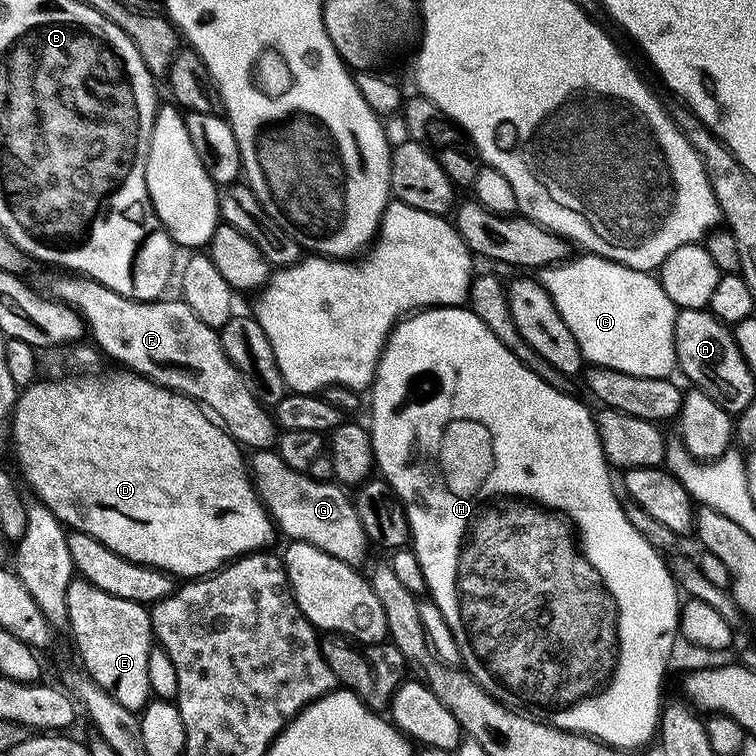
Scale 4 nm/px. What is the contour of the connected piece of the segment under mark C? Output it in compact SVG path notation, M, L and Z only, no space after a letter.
M601 256L581 257L541 269L538 279L574 334L585 361L632 377L671 379L679 367L676 324L680 310L659 279Z

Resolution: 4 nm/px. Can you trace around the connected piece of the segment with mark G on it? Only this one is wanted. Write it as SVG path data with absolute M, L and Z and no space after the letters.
M260 450L251 457L250 471L252 483L256 485L256 492L260 495L260 501L275 522L279 533L289 536L289 541L297 544L309 544L326 554L330 558L338 558L338 562L346 562L351 568L363 569L363 564L368 560L368 554L372 550L372 543L362 526L362 518L358 518L358 510L351 495L347 496L345 489L339 483L326 483L315 481L307 472L290 470L286 462L282 462L279 451Z

